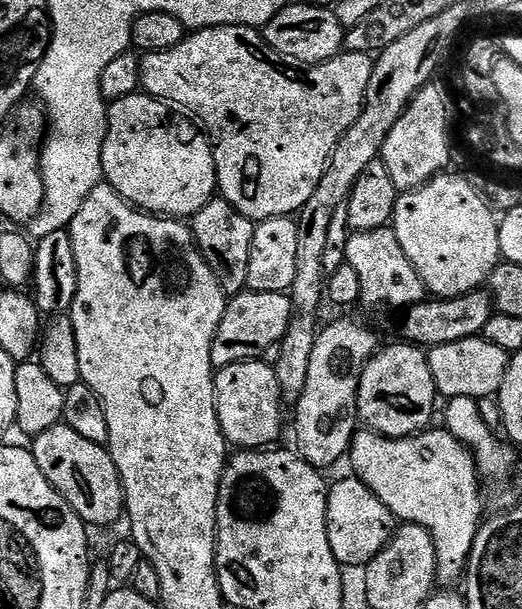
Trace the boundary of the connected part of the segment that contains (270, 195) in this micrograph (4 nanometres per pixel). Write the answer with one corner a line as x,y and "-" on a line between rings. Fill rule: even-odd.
224,24
218,28
196,29
192,34
186,35
185,40
179,42
179,46
171,46
162,52
144,53
141,56
141,88
144,95
154,96
156,100
165,100
199,121
200,127
209,137
209,144
213,148
220,199
226,200
235,211
243,214
247,219
260,222
276,216
293,216
300,213
307,198
311,198
311,194
315,194
315,186
319,186
319,178
323,178
325,166
328,164
335,146
339,146
345,131
351,126
355,126
355,118
359,118
359,114
363,110
367,82
371,82
373,73
373,62
374,57
370,53
342,51
322,64
298,66
296,63
286,62
278,52
267,47
265,37
258,29
244,28
238,24

